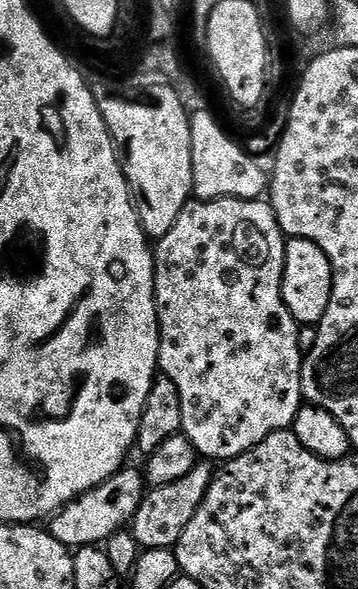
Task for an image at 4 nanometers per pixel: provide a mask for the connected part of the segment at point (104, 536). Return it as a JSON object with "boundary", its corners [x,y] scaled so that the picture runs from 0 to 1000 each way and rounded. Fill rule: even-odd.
{"boundary":[[[349,791],[307,812],[296,812],[296,818],[235,835],[215,849],[201,849],[154,871],[140,883],[145,912],[193,934],[288,925],[332,912],[366,891],[385,859],[402,849],[405,834],[405,803],[394,796],[388,801],[380,795]]]}

